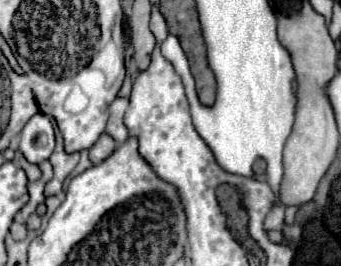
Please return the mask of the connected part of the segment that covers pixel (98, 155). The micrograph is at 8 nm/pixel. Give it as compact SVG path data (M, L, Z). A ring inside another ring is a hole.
M103 133L103 135L97 139L97 143L89 149L89 159L93 161L93 165L97 165L97 163L105 161L113 151L115 151L115 143L113 143L113 139L111 139L109 135Z

